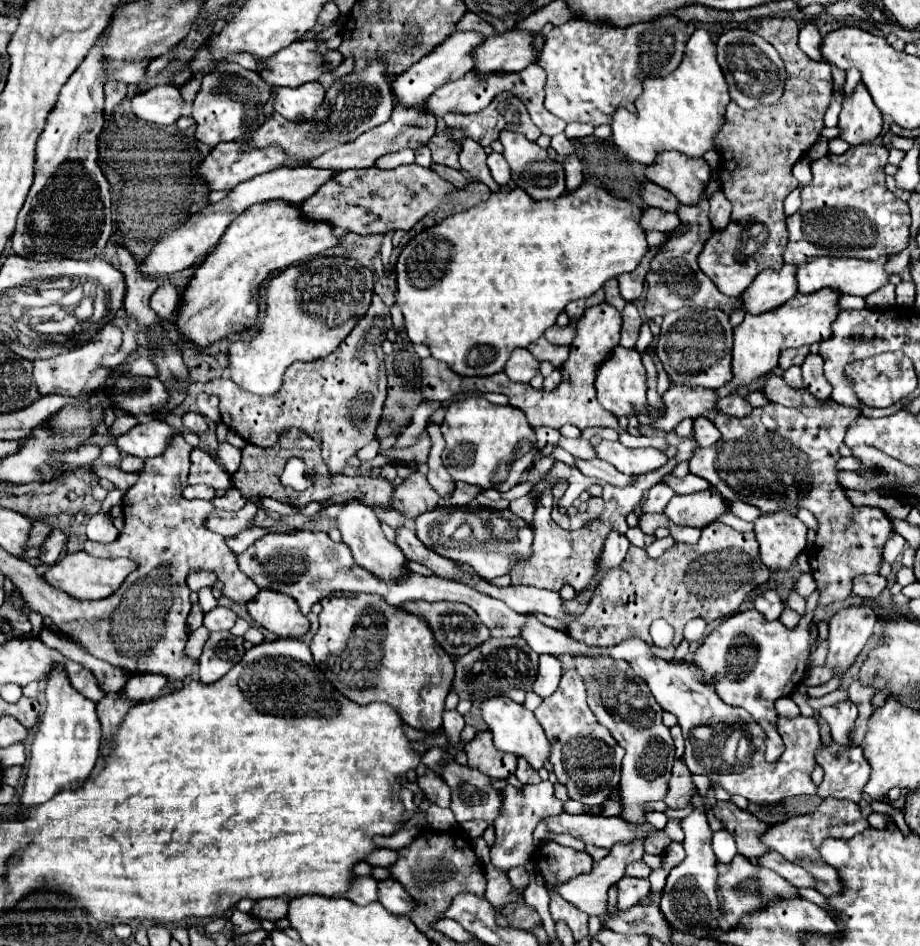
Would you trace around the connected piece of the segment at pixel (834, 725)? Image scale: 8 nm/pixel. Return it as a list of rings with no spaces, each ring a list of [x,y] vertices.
[[[844,701],[834,707],[825,707],[820,711],[820,716],[826,720],[832,729],[832,739],[842,747],[852,747],[852,727],[858,716],[858,709],[852,701]]]

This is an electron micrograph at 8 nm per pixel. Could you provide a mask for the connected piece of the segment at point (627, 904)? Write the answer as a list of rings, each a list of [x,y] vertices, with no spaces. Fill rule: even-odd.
[[[622,877],[618,881],[618,911],[628,911],[638,903],[640,897],[648,895],[650,881],[648,879],[634,879]]]

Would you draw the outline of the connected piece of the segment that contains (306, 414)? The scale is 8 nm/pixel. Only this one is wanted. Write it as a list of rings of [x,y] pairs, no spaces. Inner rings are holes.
[[[380,277],[374,285],[374,297],[364,319],[356,323],[350,335],[332,355],[316,361],[294,363],[284,377],[282,389],[272,397],[260,397],[244,391],[228,377],[212,379],[204,393],[220,399],[222,423],[236,431],[246,443],[272,447],[290,427],[298,427],[320,443],[322,457],[332,475],[344,473],[350,457],[374,441],[386,401],[386,371],[382,343],[392,327],[390,305],[394,303],[394,277]]]

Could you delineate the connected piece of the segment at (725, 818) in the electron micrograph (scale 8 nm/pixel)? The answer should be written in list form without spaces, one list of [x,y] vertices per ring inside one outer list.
[[[724,801],[716,803],[714,813],[724,823],[724,827],[734,835],[740,855],[752,859],[770,851],[770,847],[762,843],[762,835],[770,827],[768,823],[756,819],[750,811],[738,809],[734,803]]]

